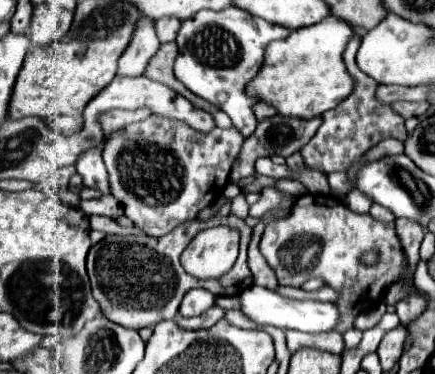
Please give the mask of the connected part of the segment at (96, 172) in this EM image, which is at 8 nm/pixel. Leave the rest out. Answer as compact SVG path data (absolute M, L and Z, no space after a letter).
M97 147L85 151L85 155L77 161L77 173L83 177L83 185L101 191L103 195L109 195L109 179L107 169L101 159L101 151Z

